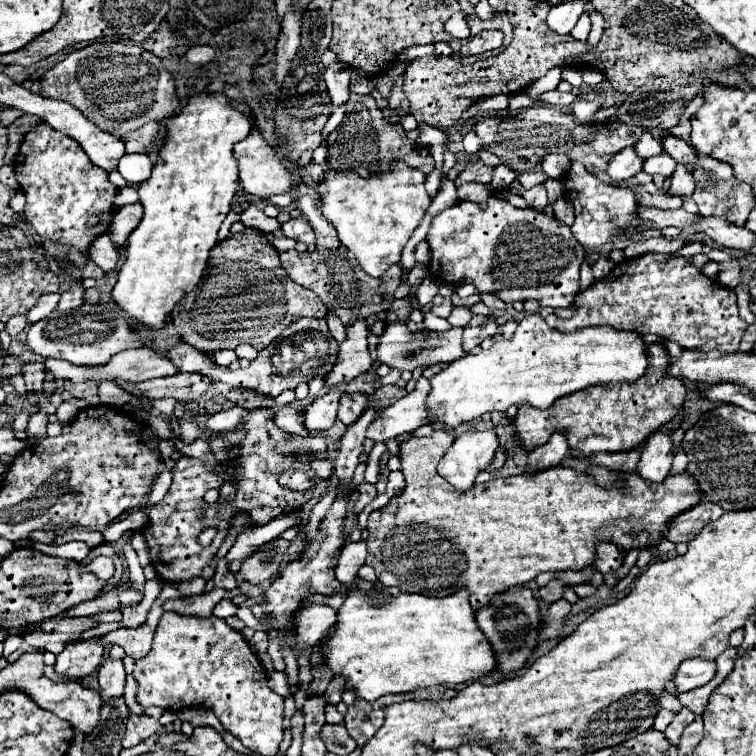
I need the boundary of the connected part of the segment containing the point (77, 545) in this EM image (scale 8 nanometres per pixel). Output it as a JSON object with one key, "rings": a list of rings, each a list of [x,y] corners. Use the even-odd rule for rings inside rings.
{"rings":[[[70,541],[70,543],[64,543],[64,545],[47,545],[33,542],[32,547],[44,554],[64,557],[64,559],[74,559],[74,561],[82,561],[90,551],[88,545],[82,543],[82,541]]]}

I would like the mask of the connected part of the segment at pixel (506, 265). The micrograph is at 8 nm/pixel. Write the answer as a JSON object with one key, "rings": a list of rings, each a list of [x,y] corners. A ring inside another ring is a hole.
{"rings":[[[490,195],[486,203],[472,203],[472,201],[460,201],[448,209],[444,209],[442,213],[438,213],[434,219],[432,219],[432,225],[430,225],[430,231],[428,231],[428,237],[426,237],[428,245],[430,245],[430,265],[428,265],[428,273],[440,281],[440,283],[450,283],[450,285],[456,285],[456,283],[462,283],[462,281],[470,281],[478,293],[494,293],[498,295],[504,303],[514,303],[514,301],[526,301],[526,299],[538,299],[542,303],[542,307],[568,307],[574,303],[576,299],[576,293],[578,293],[578,287],[580,287],[580,265],[584,261],[584,249],[582,245],[572,237],[572,231],[568,225],[564,225],[562,221],[558,221],[556,217],[550,217],[542,211],[534,211],[534,209],[518,209],[514,205],[510,205],[504,197],[500,195]]]}

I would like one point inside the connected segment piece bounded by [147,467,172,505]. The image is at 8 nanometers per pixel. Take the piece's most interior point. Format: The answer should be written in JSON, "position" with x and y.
{"position":[161,485]}

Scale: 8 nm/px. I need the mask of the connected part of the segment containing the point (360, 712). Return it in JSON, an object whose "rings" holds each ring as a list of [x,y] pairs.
{"rings":[[[432,687],[430,689],[418,689],[418,691],[410,691],[410,693],[398,693],[398,695],[384,695],[376,701],[360,701],[356,699],[352,707],[348,707],[348,713],[344,715],[344,725],[350,733],[350,737],[358,743],[358,747],[362,747],[380,727],[384,721],[384,713],[386,707],[398,701],[406,701],[406,699],[440,699],[442,693],[438,691],[450,691],[448,687]]]}

